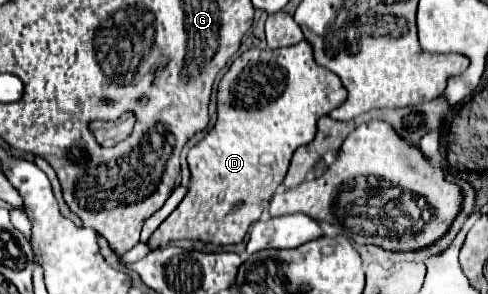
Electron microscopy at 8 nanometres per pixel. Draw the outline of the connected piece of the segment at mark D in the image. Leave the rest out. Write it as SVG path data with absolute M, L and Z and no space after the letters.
M301 40L289 48L277 50L247 50L243 52L219 82L217 90L217 124L207 132L207 136L197 142L187 156L191 170L191 182L181 204L167 216L167 220L153 232L147 246L157 250L173 240L201 240L217 246L239 244L249 226L259 220L265 204L275 194L277 186L283 182L289 160L299 146L305 146L315 136L315 124L323 114L343 104L347 90L343 88L337 74L327 68L319 68L313 60L311 44Z

